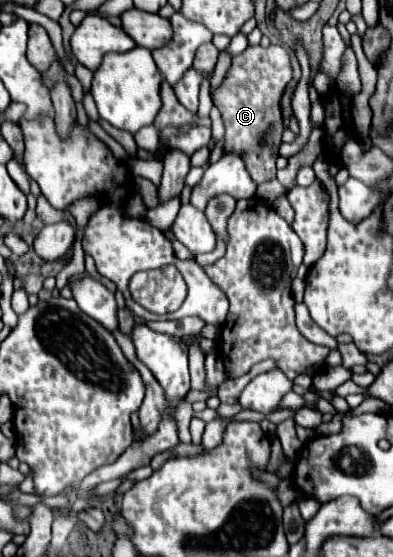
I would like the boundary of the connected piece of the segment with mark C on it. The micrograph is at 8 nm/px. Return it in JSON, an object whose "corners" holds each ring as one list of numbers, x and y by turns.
{"corners":[[256,45,248,47,242,55,236,55,232,59,222,85,214,93,214,105,220,109,226,127,226,151,242,151,246,169,256,185,272,181,276,177,278,145,282,143,280,137,284,133,280,97,290,79,292,67,288,51,280,45]]}

